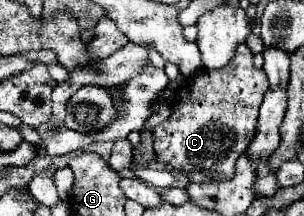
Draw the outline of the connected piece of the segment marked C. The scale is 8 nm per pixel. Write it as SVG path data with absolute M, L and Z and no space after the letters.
M240 44L228 66L220 70L202 70L176 92L170 118L154 128L156 160L170 164L198 184L230 180L236 160L254 138L258 108L266 90L268 78L264 70L252 66L250 48Z

